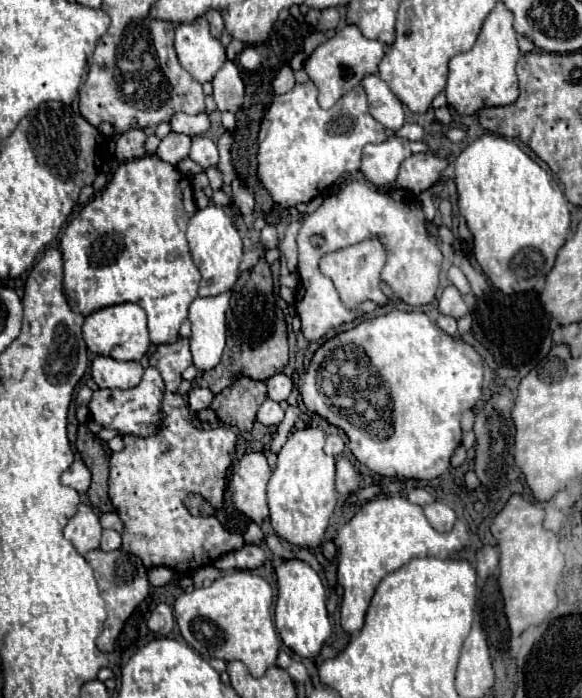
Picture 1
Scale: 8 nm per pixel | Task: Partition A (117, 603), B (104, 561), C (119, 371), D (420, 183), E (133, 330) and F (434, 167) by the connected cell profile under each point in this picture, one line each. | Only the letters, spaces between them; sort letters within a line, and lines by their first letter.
A B
C
D F
E

